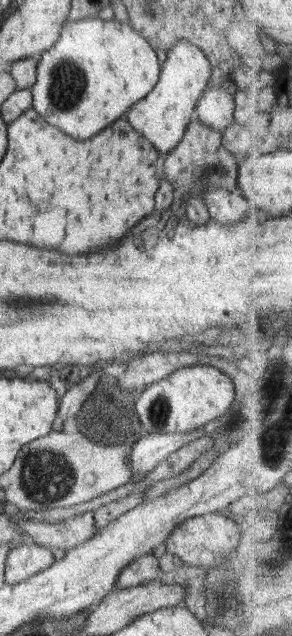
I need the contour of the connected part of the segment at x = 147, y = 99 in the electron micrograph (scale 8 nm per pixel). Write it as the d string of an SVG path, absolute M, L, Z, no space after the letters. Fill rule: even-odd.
M182 39L168 52L154 88L126 112L129 123L160 153L167 154L182 140L187 124L194 119L200 94L207 87L212 66L195 40Z

